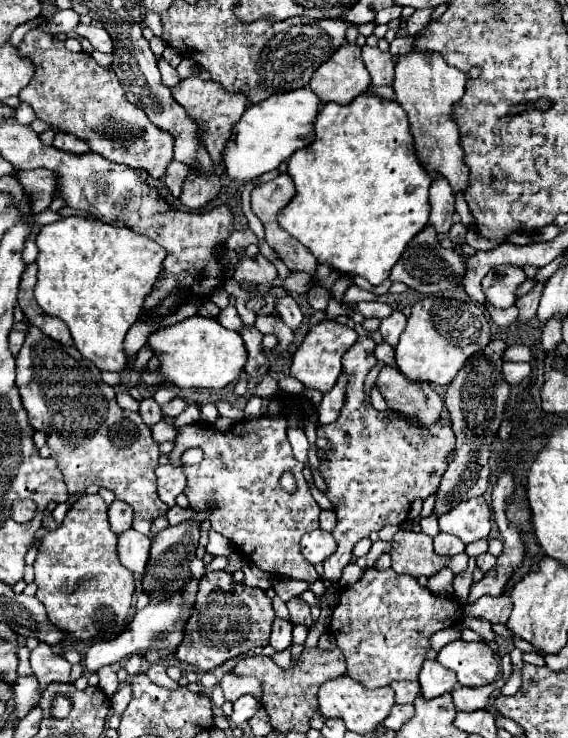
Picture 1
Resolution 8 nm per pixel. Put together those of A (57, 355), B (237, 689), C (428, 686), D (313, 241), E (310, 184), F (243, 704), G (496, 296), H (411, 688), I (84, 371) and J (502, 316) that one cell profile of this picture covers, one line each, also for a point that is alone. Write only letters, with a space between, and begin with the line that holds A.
A I
B
C
D E
F
G
H
J

